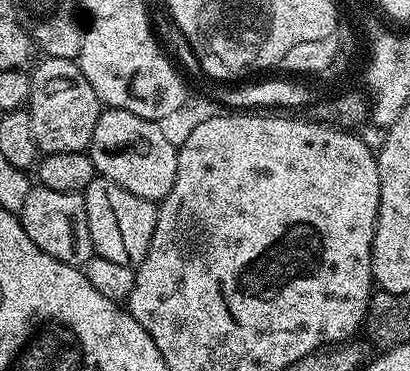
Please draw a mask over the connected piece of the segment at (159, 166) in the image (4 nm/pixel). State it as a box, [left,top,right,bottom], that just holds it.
[86,108,178,203]

